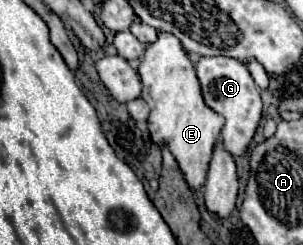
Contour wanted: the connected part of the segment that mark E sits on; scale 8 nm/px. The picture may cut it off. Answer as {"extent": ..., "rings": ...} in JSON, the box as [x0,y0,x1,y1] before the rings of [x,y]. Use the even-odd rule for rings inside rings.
{"extent":[137,32,223,190],"rings":[[[159,32],[157,40],[147,46],[137,74],[143,84],[141,98],[151,108],[149,132],[153,142],[159,146],[167,146],[171,150],[185,174],[187,184],[193,190],[201,188],[205,182],[213,146],[219,140],[219,132],[223,128],[223,118],[221,114],[205,106],[195,64],[189,60],[189,54],[181,46],[179,38],[175,38],[173,34]]]}

